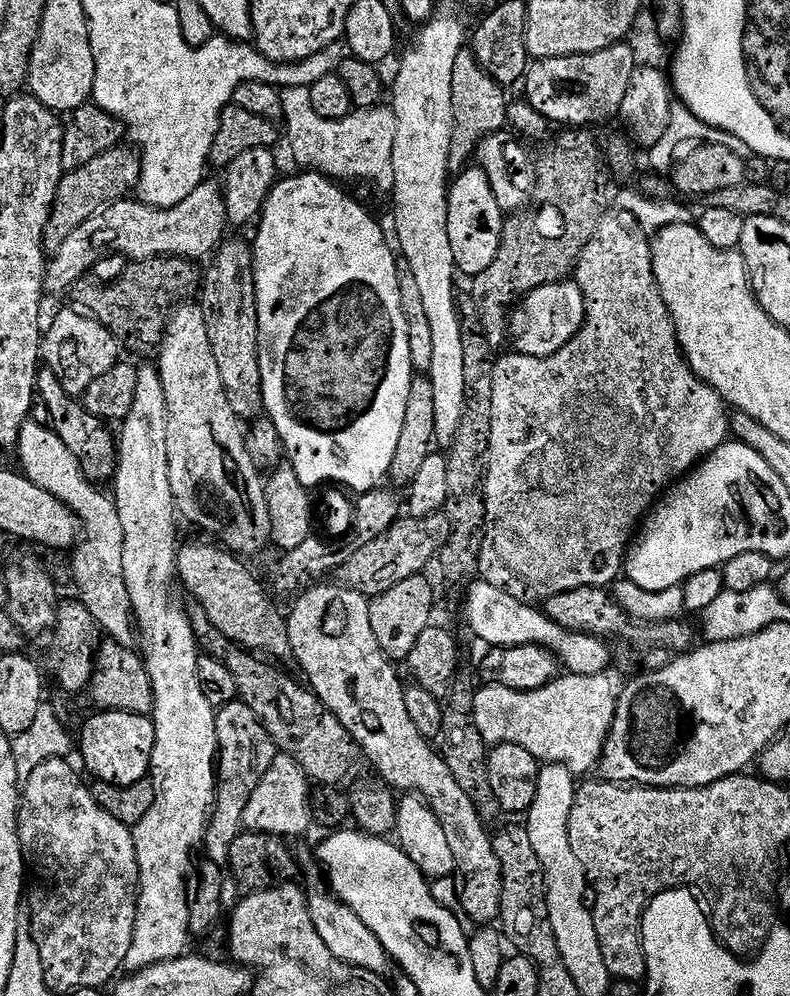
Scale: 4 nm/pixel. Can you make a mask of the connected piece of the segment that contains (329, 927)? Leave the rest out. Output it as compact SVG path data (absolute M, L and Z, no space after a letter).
M312 872L308 876L306 895L310 918L314 922L314 930L318 930L318 938L322 938L322 942L326 942L326 947L330 949L330 954L334 954L334 958L338 958L350 966L358 966L362 970L387 973L390 957L388 951L382 946L382 942L378 942L378 938L370 930L370 926L366 926L366 922L362 922L362 918L358 918L358 914L354 914L354 910L350 910L350 906L346 906L332 895L326 887L321 873L316 872Z

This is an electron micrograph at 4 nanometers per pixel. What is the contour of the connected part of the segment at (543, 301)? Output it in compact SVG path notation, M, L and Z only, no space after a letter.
M572 278L538 286L538 290L524 297L520 310L520 329L516 332L514 348L524 356L549 356L562 350L584 324L584 299Z

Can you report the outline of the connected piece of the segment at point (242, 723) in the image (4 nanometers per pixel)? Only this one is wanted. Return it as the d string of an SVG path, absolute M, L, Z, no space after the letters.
M236 699L233 704L227 704L224 708L219 709L216 714L216 747L218 749L218 779L216 782L216 806L212 810L212 815L208 818L208 826L204 830L203 851L208 851L207 859L217 866L224 866L228 863L230 856L230 846L236 838L242 833L244 828L243 815L246 811L246 804L254 790L258 788L266 770L274 762L278 754L276 743L266 734L262 722L246 706L241 699Z

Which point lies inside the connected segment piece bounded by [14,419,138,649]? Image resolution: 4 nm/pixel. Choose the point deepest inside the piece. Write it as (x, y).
(97, 559)

